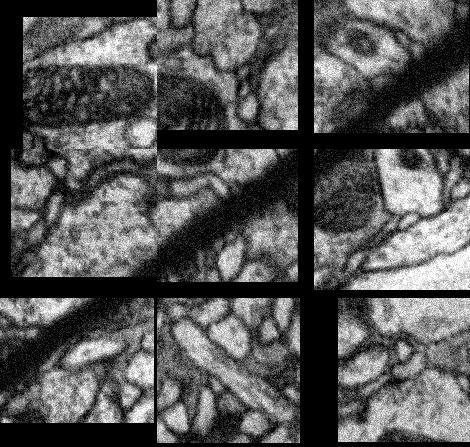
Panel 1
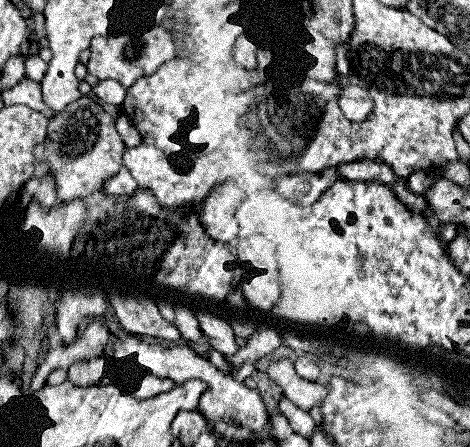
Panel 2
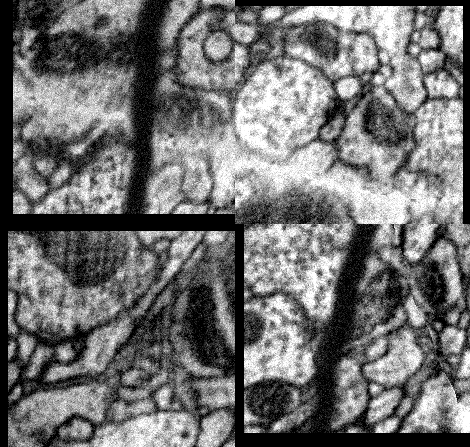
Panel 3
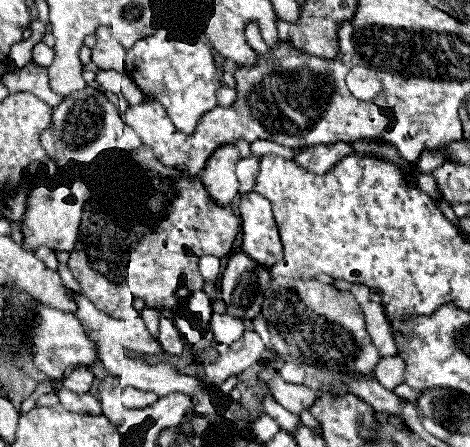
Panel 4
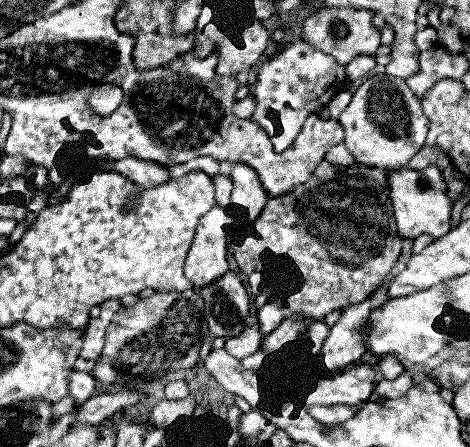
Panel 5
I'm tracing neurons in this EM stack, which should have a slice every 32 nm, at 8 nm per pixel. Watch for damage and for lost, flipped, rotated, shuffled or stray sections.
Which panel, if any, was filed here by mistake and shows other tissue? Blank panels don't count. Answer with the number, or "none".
none

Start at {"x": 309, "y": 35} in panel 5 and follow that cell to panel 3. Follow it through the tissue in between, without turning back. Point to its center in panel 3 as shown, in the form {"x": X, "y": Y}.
{"x": 336, "y": 54}

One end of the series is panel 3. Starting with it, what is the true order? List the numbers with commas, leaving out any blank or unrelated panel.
3, 2, 4, 5, 1

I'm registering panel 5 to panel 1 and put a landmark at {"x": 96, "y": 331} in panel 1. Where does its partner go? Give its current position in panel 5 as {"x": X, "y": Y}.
{"x": 120, "y": 383}

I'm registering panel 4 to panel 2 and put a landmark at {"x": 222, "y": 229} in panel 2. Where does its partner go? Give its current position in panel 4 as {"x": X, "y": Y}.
{"x": 224, "y": 186}

